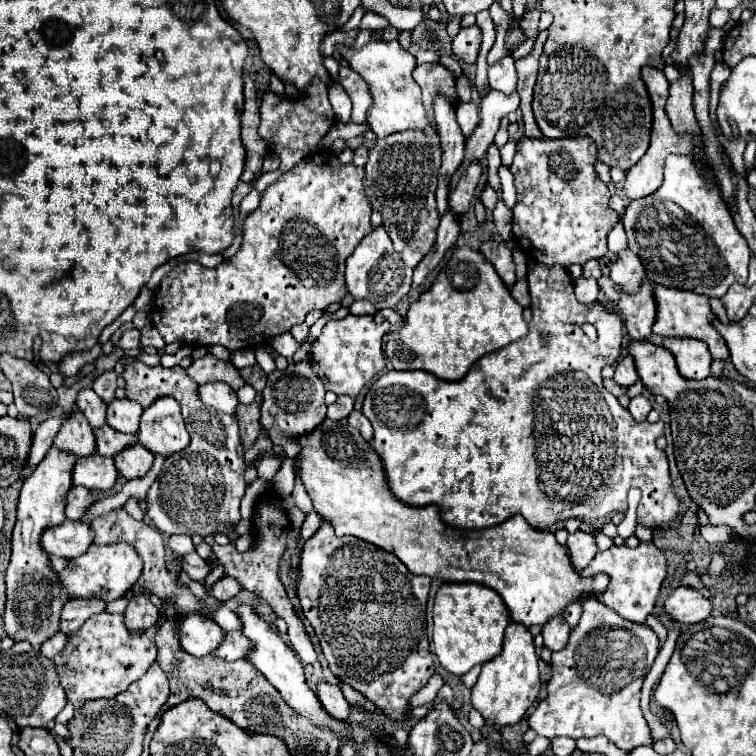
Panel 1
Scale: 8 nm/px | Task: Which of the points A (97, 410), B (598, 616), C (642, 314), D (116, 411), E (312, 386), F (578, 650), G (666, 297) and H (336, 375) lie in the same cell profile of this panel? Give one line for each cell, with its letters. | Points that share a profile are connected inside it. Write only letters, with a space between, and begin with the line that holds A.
A
B F
C
D
E
G
H

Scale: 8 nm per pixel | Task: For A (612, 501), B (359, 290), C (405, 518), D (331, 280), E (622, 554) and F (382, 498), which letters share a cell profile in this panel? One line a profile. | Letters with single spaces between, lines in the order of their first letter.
A
B
C F
D
E

